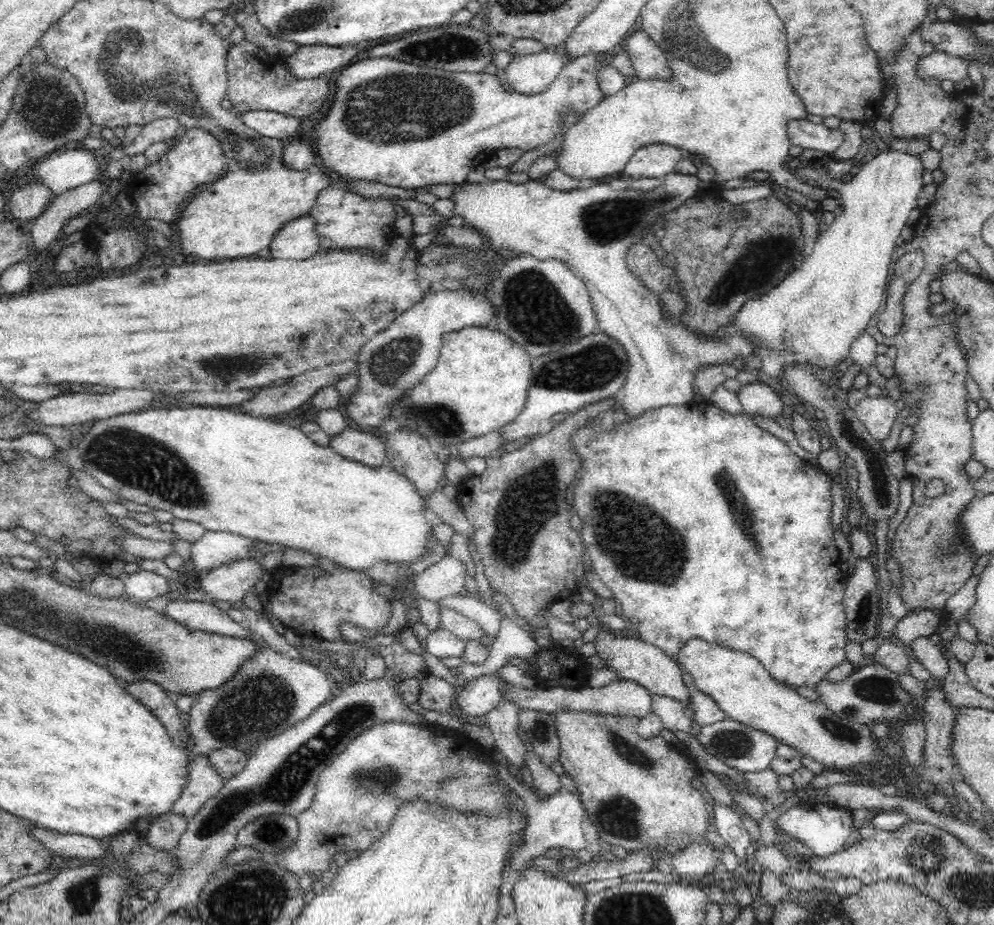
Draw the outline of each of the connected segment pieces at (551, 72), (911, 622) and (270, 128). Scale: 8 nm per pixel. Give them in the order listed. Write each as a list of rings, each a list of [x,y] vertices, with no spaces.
[[[550,49],[536,54],[517,55],[510,61],[502,71],[508,86],[528,96],[550,87],[566,64],[564,54]]]
[[[920,608],[920,610],[910,610],[904,616],[896,630],[889,635],[902,640],[906,646],[910,647],[910,642],[918,636],[930,636],[935,633],[939,623],[940,610],[933,608]]]
[[[250,109],[238,112],[238,116],[248,128],[275,140],[286,141],[288,137],[292,140],[293,134],[300,130],[299,118],[278,112]]]

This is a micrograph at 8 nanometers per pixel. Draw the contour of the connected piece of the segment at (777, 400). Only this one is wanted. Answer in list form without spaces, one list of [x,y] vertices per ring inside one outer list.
[[[751,382],[741,385],[737,392],[738,400],[745,412],[772,419],[782,412],[787,399],[781,391],[772,391],[772,387],[763,382]]]

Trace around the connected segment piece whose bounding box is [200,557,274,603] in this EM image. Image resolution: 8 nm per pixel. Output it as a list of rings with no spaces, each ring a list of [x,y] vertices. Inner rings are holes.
[[[248,558],[234,560],[219,568],[206,572],[200,578],[201,589],[205,590],[206,596],[226,602],[238,602],[260,581],[263,576],[271,577],[274,571],[263,569],[254,560]]]

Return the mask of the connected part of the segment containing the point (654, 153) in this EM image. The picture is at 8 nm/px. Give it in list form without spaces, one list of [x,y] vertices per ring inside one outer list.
[[[655,143],[640,148],[629,158],[623,170],[625,178],[664,178],[672,173],[682,160],[682,152],[677,147]]]

